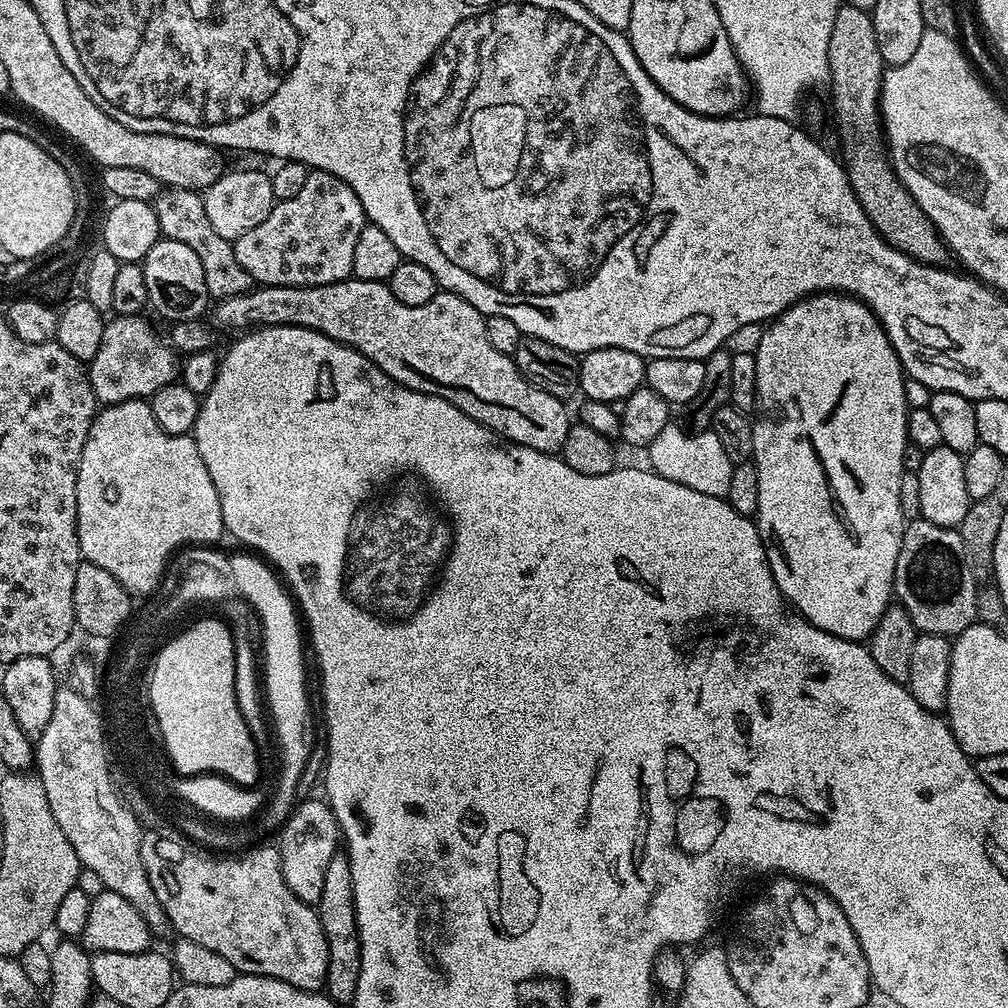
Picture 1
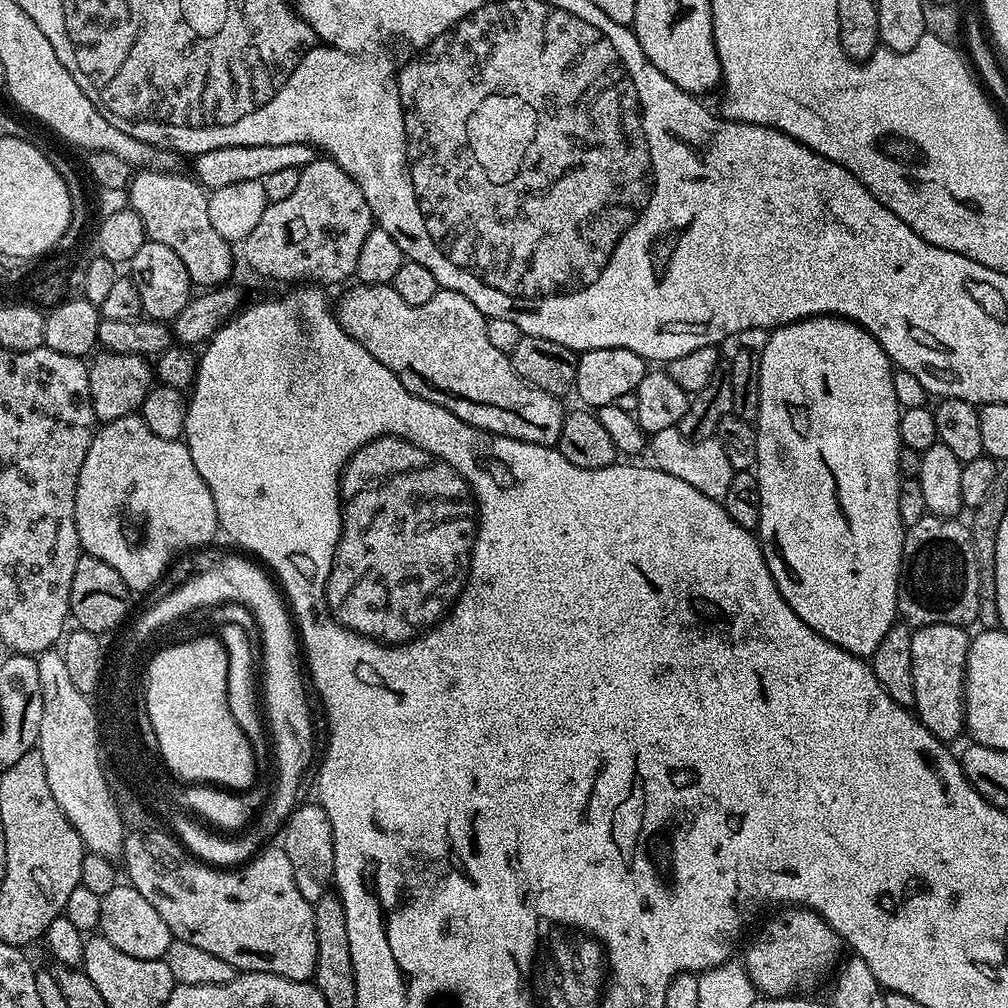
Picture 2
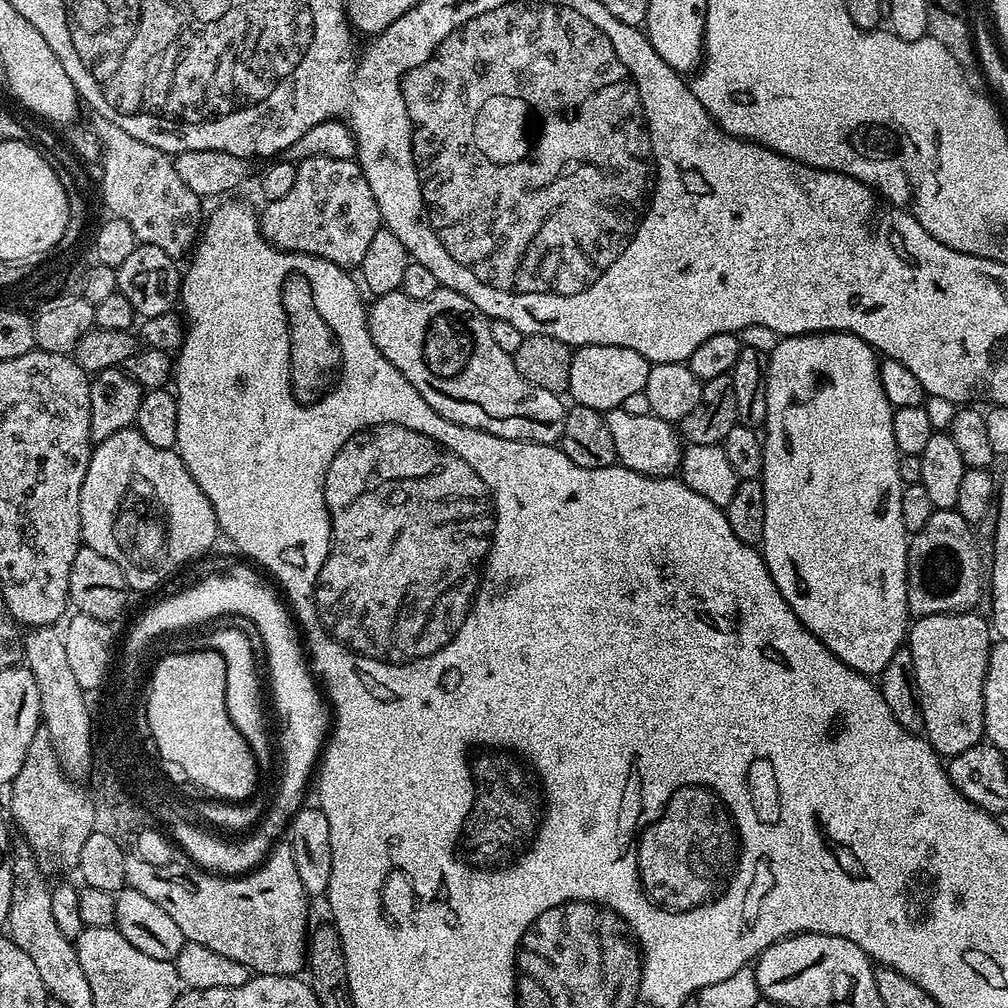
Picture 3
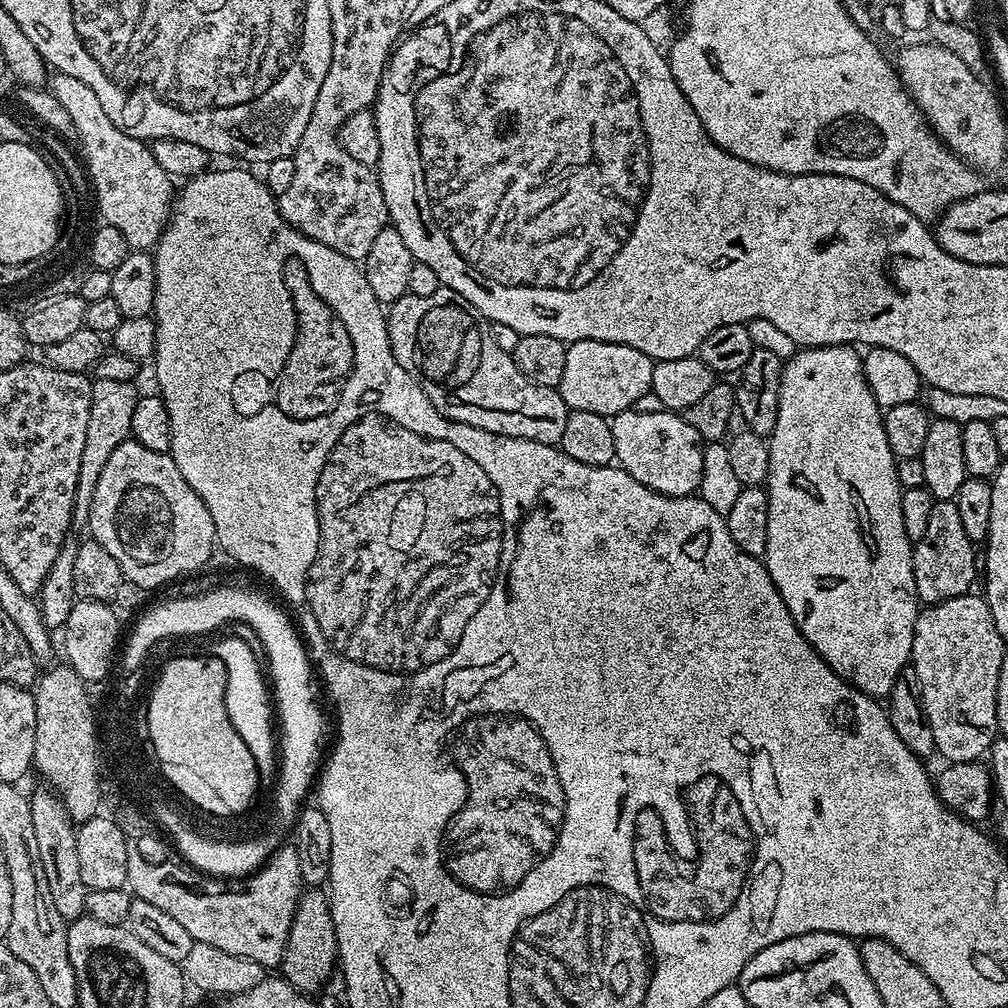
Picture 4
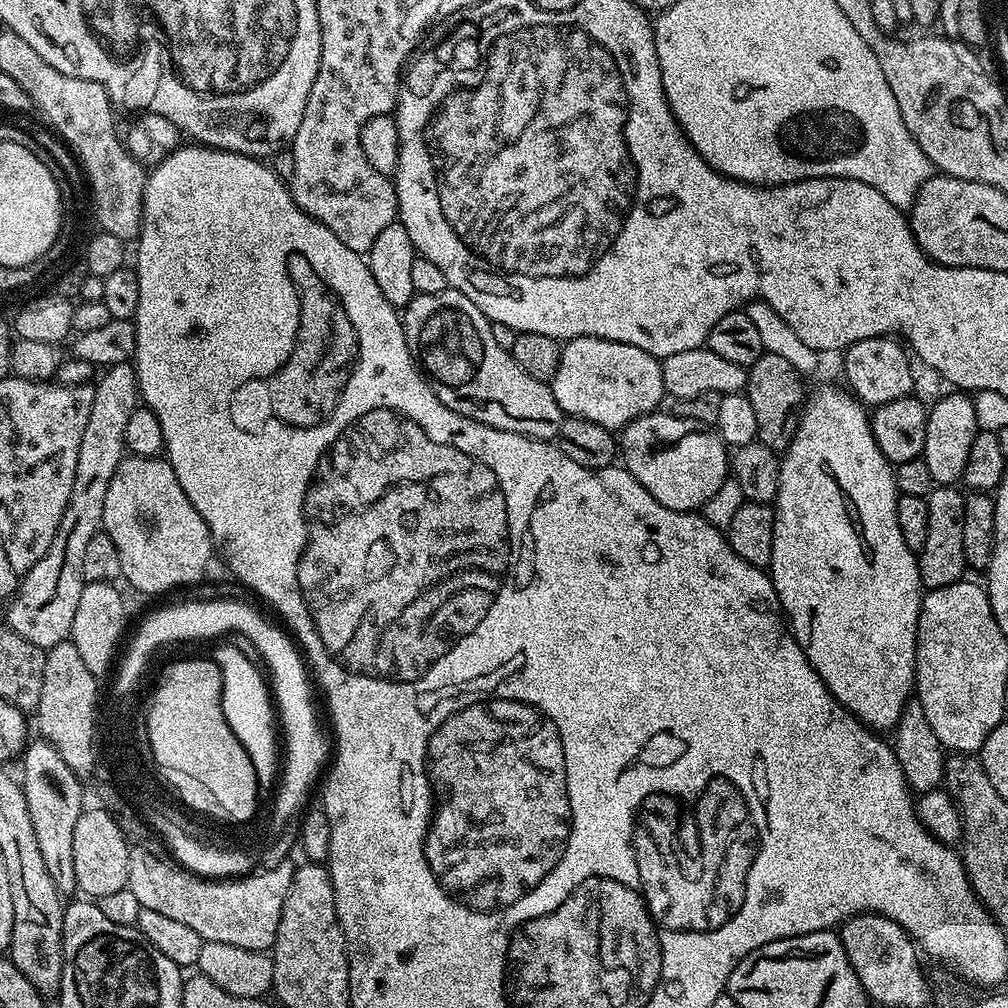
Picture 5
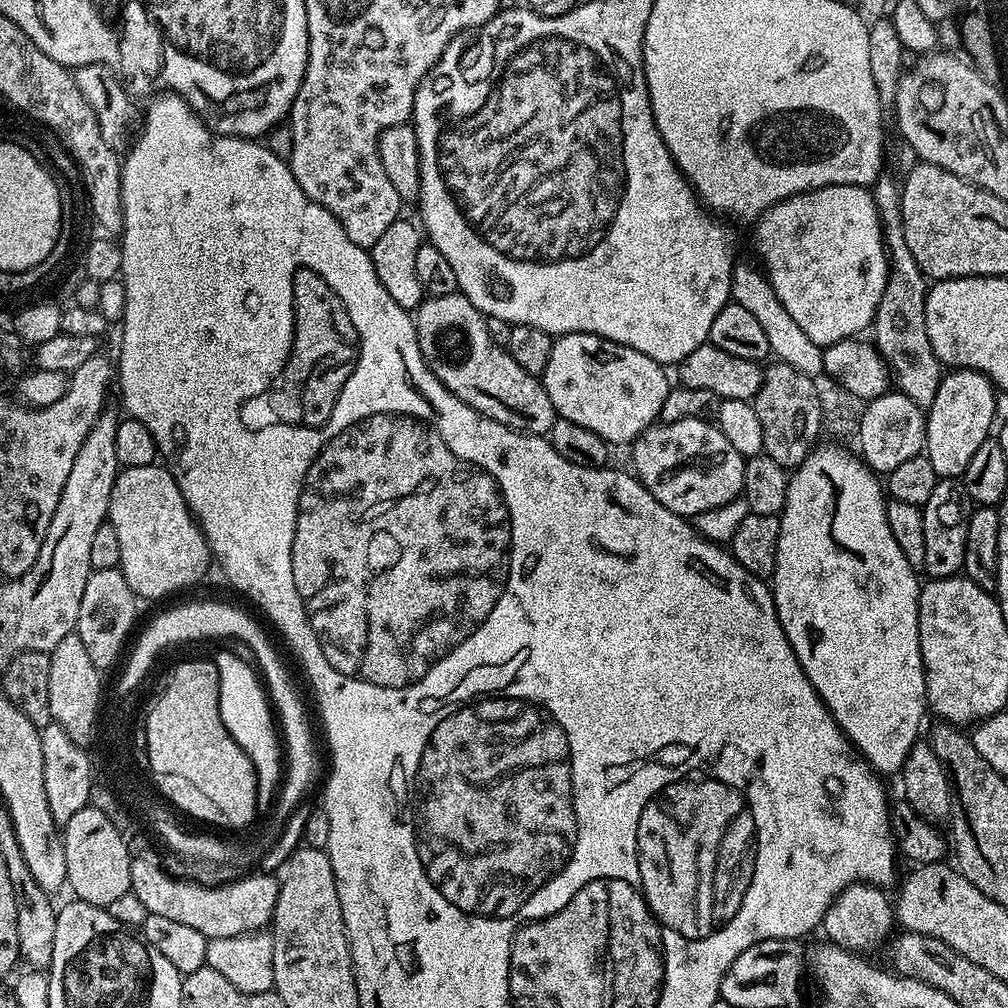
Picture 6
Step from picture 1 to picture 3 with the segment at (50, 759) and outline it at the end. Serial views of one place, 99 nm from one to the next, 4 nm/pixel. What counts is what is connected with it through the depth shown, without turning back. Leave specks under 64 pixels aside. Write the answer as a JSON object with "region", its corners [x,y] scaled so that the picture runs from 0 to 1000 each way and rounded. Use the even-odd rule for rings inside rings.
{"region":[[[56,621],[46,623],[28,623],[23,628],[24,653],[23,658],[33,667],[34,676],[38,679],[38,688],[41,689],[42,718],[48,731],[52,734],[54,744],[58,748],[60,758],[68,771],[79,772],[79,769],[91,758],[91,722],[93,726],[93,710],[87,707],[87,694],[85,687],[77,681],[72,666],[69,665],[63,640],[63,632],[61,624]]]}

